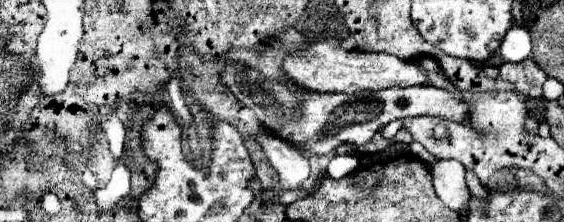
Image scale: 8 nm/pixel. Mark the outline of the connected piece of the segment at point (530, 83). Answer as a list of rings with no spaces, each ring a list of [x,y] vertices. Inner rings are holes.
[[[524,59],[520,63],[502,63],[500,77],[510,81],[518,93],[526,93],[534,99],[544,99],[542,83],[548,79],[548,75],[532,59]]]

